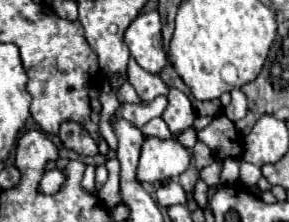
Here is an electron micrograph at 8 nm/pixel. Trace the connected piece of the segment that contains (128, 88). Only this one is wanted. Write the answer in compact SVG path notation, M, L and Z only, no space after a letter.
M123 82L117 88L117 98L119 102L129 102L129 104L143 104L143 100L139 100L139 94L135 92L135 88L129 82Z

